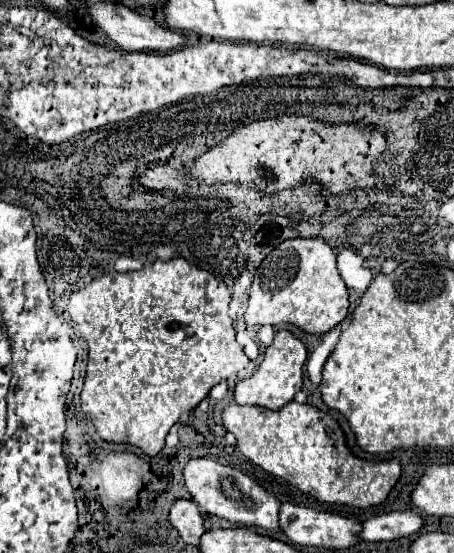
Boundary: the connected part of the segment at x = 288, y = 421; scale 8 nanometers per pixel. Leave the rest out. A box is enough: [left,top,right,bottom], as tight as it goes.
[222,402,400,508]

